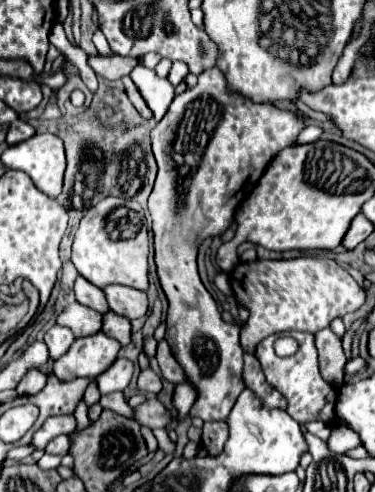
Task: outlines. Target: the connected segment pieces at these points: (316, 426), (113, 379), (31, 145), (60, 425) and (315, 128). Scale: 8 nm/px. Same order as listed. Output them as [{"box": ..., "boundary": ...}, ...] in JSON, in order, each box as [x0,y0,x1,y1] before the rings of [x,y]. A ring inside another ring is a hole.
[{"box":[306,422,330,442],"boundary":[[[308,422],[306,428],[308,428],[310,434],[314,434],[314,436],[318,436],[320,440],[328,442],[328,438],[330,438],[330,426],[328,426],[328,424],[324,424],[324,422]]]},{"box":[96,358,134,394],"boundary":[[[118,358],[106,372],[102,372],[96,378],[96,386],[100,394],[112,394],[112,392],[124,390],[132,378],[132,372],[134,372],[132,362],[126,358]]]},{"box":[2,134,66,198],"boundary":[[[34,134],[30,140],[24,140],[16,146],[10,146],[4,154],[2,154],[2,162],[6,168],[12,170],[22,170],[26,172],[32,182],[48,196],[56,198],[62,190],[62,176],[64,176],[64,168],[66,168],[66,156],[64,156],[64,144],[56,134]]]},{"box":[32,416,76,450],"boundary":[[[52,416],[42,424],[40,430],[36,430],[32,438],[32,446],[44,450],[52,438],[56,438],[58,434],[72,434],[74,428],[76,428],[74,416]]]},{"box":[298,124,322,144],"boundary":[[[310,124],[310,126],[306,126],[302,132],[300,132],[300,136],[298,136],[298,144],[308,144],[308,142],[314,142],[314,140],[318,140],[320,136],[322,136],[322,128],[318,126],[318,124]]]}]

